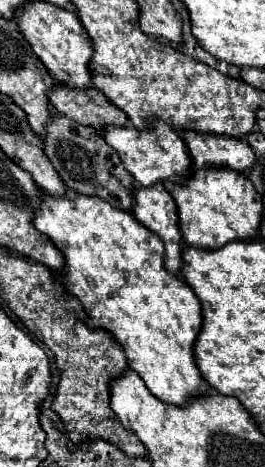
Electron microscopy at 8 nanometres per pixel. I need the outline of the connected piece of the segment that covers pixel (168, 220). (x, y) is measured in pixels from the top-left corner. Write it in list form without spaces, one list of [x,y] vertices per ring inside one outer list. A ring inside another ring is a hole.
[[[156,183],[148,189],[140,187],[134,191],[134,217],[152,233],[156,233],[164,243],[164,265],[170,273],[178,275],[182,269],[182,251],[184,237],[178,221],[178,207],[172,195],[162,183]]]

